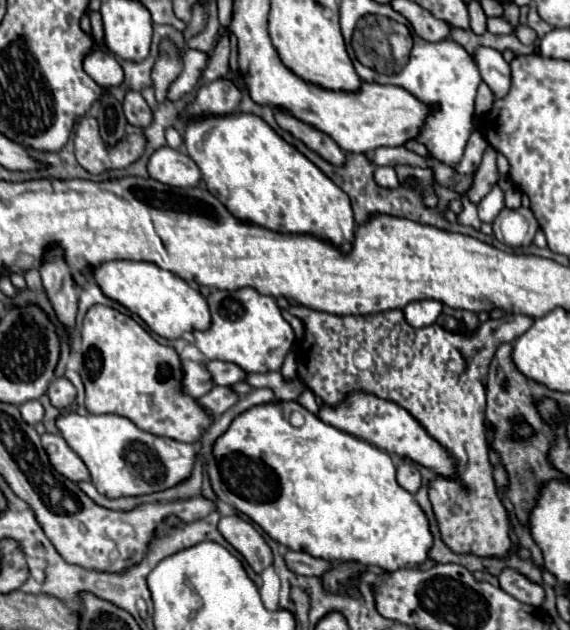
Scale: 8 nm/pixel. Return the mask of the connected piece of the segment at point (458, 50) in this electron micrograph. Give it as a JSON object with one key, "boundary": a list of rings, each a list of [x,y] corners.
{"boundary":[[[413,33],[413,49],[409,63],[403,67],[401,73],[395,75],[381,75],[377,71],[357,71],[361,81],[373,81],[373,83],[391,83],[397,87],[403,87],[413,97],[417,97],[427,107],[435,107],[437,113],[429,113],[427,121],[421,125],[421,131],[417,135],[417,141],[423,143],[429,151],[429,155],[449,167],[455,167],[455,163],[461,161],[465,145],[475,133],[475,93],[481,83],[481,75],[475,67],[473,57],[453,39],[445,39],[439,43],[427,43],[419,39],[419,35]]]}

